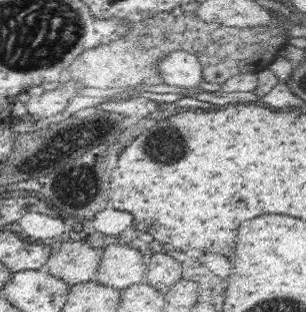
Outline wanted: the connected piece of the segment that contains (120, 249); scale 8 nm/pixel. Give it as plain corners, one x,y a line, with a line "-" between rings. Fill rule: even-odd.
112,244
104,248
102,264
96,271
94,280
114,290
124,290
133,284
144,281
146,264
136,248
124,244

